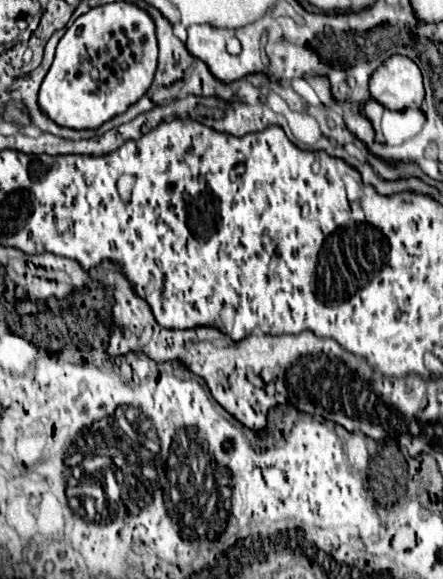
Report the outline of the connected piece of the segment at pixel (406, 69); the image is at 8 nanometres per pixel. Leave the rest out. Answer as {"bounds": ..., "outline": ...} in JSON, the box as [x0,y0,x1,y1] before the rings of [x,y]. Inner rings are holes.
{"bounds":[370,56,422,110],"outline":[[[390,56],[370,78],[370,94],[388,110],[420,108],[422,72],[408,56]]]}

